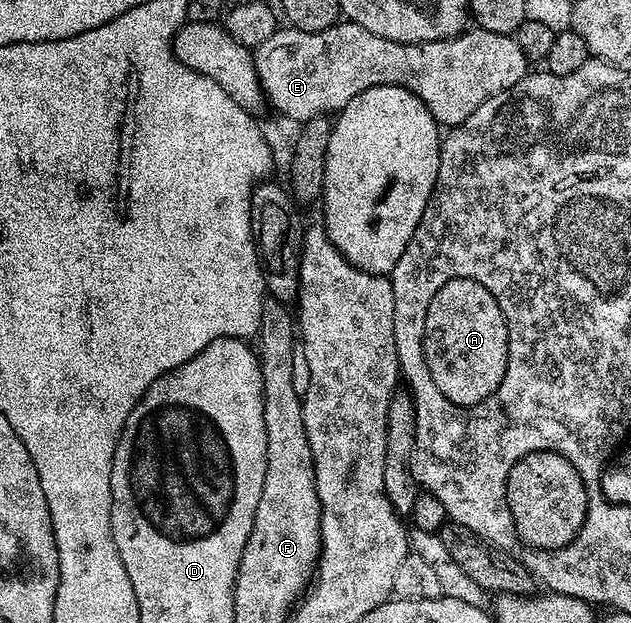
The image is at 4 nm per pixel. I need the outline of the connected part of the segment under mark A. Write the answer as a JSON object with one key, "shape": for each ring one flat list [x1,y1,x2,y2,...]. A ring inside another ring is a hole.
{"shape":[[456,278,436,292,426,312,422,337,433,383,458,407,475,406,499,387,510,355,507,322,492,292,471,278]]}

